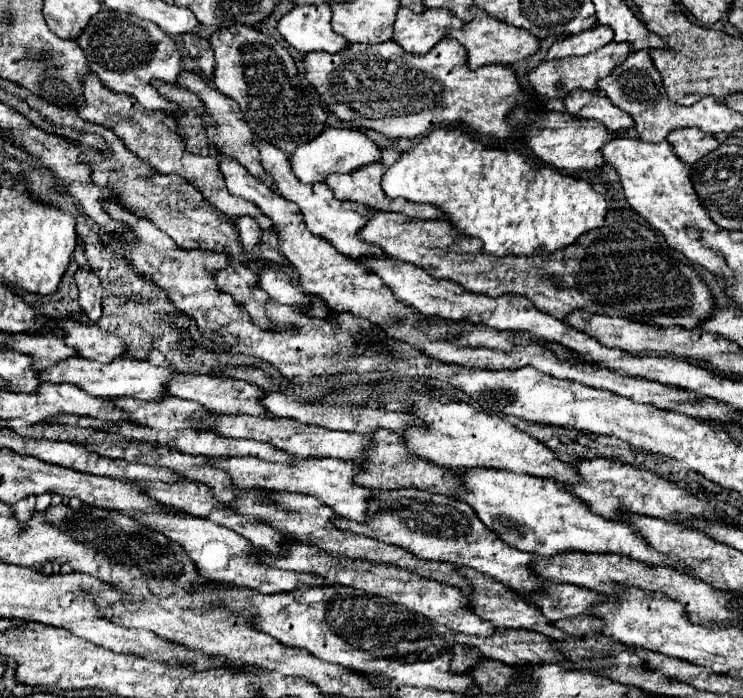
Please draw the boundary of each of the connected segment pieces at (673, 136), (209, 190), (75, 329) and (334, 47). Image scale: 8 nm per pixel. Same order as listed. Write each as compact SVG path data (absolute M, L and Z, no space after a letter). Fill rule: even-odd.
M698 128L672 130L666 140L672 144L676 156L686 164L698 162L700 158L704 158L706 154L710 154L712 150L716 150L720 146L720 142L714 134L706 134Z
M90 70L82 78L82 94L84 94L84 106L80 106L80 116L84 120L102 124L111 129L119 138L132 148L142 160L148 160L152 168L156 168L160 174L180 174L186 180L190 180L196 188L202 190L204 200L214 204L222 214L226 216L252 216L258 220L260 228L268 232L268 216L260 212L260 208L254 202L248 202L244 198L236 198L228 192L224 184L224 176L220 174L220 162L216 154L210 156L198 156L186 150L186 140L178 134L178 124L174 116L168 116L166 112L148 112L146 108L140 108L138 100L128 94L116 94L110 88L106 88L100 78Z
M74 320L58 322L58 328L66 332L64 342L72 348L78 348L82 358L98 360L98 362L112 362L128 352L126 342L98 326L84 326L76 324Z
M330 4L296 6L278 22L282 38L302 54L328 52L338 54L350 48L350 42L332 30Z

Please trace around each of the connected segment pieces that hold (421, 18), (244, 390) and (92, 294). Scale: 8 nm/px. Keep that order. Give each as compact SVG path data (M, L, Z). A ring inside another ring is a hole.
M400 8L394 24L394 42L410 54L426 54L438 44L450 28L462 28L464 22L442 8L428 8L422 14Z
M180 374L172 384L168 384L168 394L184 400L196 400L204 404L208 410L218 412L218 414L250 414L250 416L266 416L274 418L264 406L262 406L262 396L264 392L256 384L248 384L244 380L234 380L234 378L216 378L216 376L200 376L200 374Z
M78 270L76 272L76 284L80 290L80 306L84 308L86 316L90 318L90 322L98 322L102 316L102 286L100 286L100 278L90 272L90 270Z

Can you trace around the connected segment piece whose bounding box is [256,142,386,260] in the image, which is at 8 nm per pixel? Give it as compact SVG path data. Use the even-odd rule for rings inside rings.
M256 142L258 150L260 150L260 158L262 158L262 166L264 170L274 178L274 186L280 190L280 194L284 198L288 198L290 202L298 204L300 210L302 210L302 216L306 220L306 226L312 234L316 236L322 236L326 238L332 246L336 246L336 250L344 252L346 256L358 260L362 256L386 256L382 248L378 248L376 244L368 244L364 242L358 232L366 226L366 222L370 220L372 216L372 210L366 208L366 206L360 206L356 202L340 202L334 198L332 190L324 184L324 182L316 182L316 184L302 184L292 168L290 168L290 162L288 162L288 156L274 148L272 144L266 144L266 142Z

